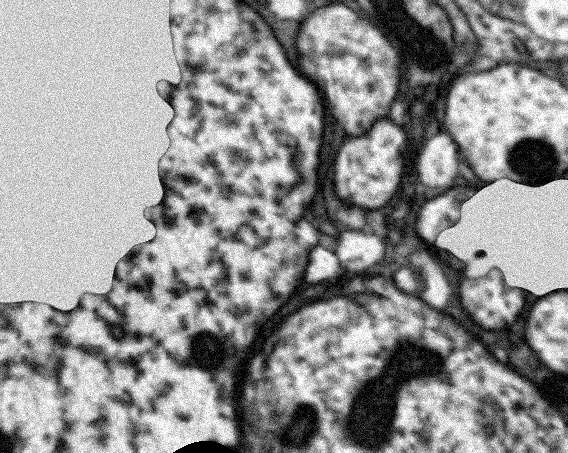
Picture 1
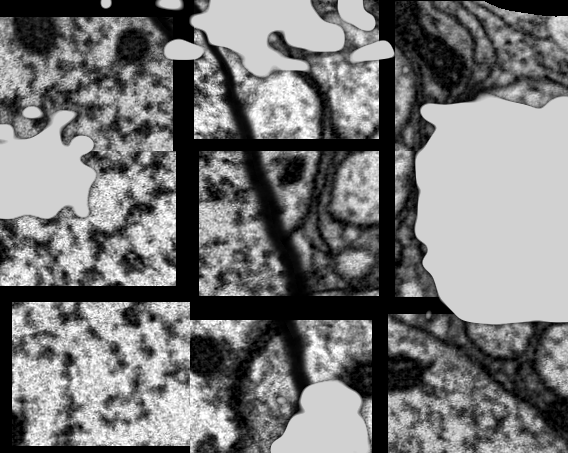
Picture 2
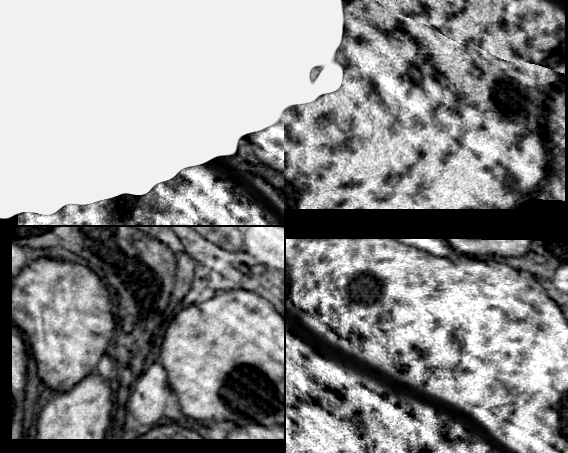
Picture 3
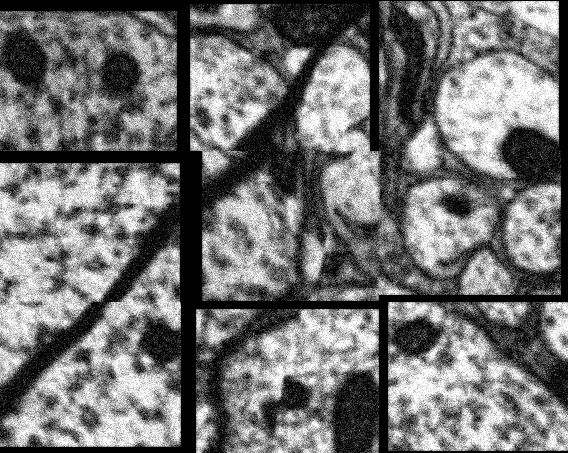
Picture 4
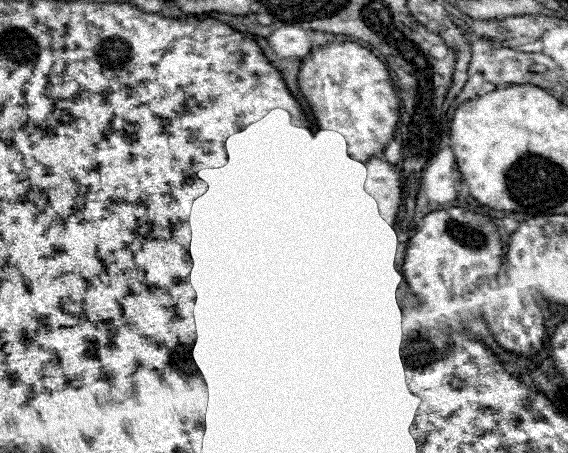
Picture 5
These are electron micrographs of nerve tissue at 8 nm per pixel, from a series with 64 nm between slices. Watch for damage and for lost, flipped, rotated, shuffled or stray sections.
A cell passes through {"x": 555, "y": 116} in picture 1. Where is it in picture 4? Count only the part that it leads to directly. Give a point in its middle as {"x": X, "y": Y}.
{"x": 509, "y": 123}

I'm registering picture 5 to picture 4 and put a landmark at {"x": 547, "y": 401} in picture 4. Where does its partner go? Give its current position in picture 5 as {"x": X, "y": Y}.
{"x": 553, "y": 415}

